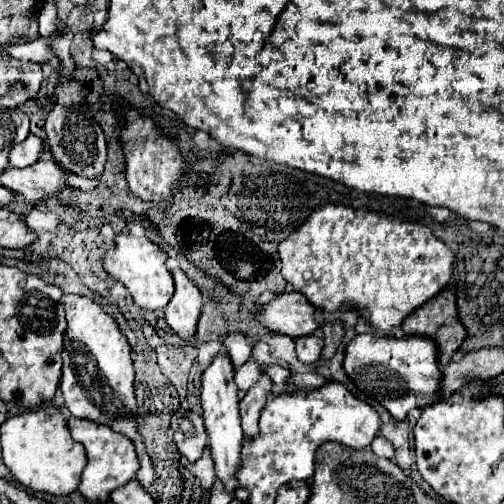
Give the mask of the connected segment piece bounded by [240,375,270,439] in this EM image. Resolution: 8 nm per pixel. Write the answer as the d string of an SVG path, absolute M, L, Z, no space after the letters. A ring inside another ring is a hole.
M260 375L258 383L246 393L246 397L240 401L240 415L242 415L242 429L244 437L252 439L258 435L258 419L266 405L266 397L270 391L270 379L266 375Z

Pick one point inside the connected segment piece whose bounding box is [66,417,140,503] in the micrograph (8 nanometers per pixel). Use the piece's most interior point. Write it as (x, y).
(112, 461)

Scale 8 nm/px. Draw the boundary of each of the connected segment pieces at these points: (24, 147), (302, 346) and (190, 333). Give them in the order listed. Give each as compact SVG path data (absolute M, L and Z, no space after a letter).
M28 135L26 141L14 145L10 149L10 165L14 167L28 167L30 163L36 163L38 161L38 155L42 153L42 139L36 137L36 135Z
M308 335L302 339L294 339L296 341L296 353L298 359L306 365L314 365L318 363L320 355L322 355L322 341L316 335Z
M176 269L172 271L174 275L174 297L164 309L166 323L170 329L184 341L190 343L192 337L196 335L198 329L198 319L202 311L202 293L200 289L184 275L184 271Z

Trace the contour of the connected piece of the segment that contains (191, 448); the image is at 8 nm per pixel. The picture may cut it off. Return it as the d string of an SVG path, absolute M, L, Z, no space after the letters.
M178 409L172 415L172 427L170 429L174 433L174 443L176 443L178 451L190 463L196 463L202 457L204 447L208 445L208 435L206 435L202 417L196 413L184 413L182 409Z

